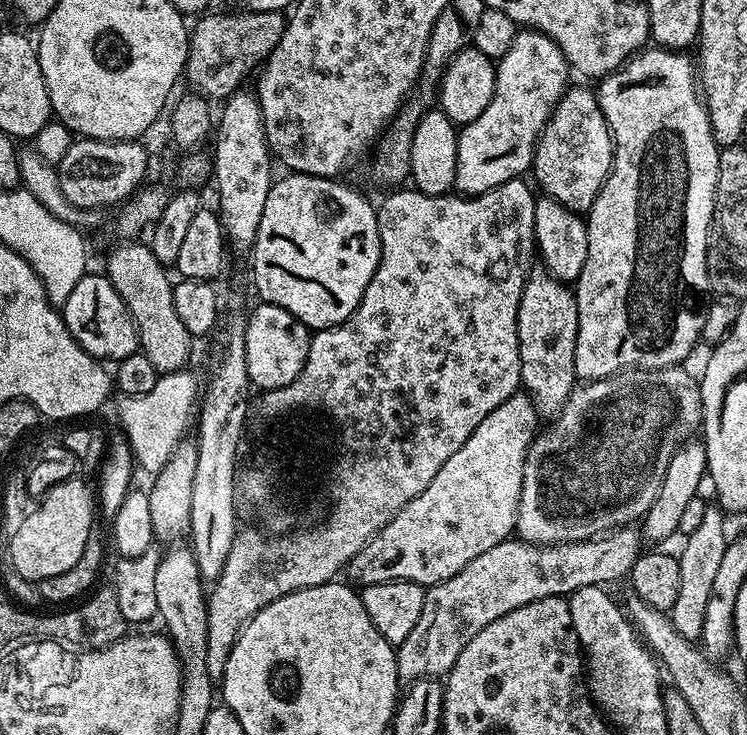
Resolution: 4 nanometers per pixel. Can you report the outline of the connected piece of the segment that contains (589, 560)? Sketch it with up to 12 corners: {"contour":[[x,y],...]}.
{"contour":[[625,526],[573,544],[509,538],[425,591],[404,682],[447,677],[502,614],[623,581]]}

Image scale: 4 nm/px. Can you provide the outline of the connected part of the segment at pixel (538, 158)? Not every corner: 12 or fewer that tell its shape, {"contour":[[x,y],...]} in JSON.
{"contour":[[572,86],[530,172],[586,214],[610,174],[612,132],[595,91]]}

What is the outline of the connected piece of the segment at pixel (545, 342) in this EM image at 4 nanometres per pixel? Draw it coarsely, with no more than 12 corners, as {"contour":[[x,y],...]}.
{"contour":[[536,266],[516,333],[523,391],[555,417],[578,384],[575,291]]}

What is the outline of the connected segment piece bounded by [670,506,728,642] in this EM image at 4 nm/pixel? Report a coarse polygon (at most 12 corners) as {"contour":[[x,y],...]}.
{"contour":[[705,507],[678,552],[670,615],[699,641],[710,589],[726,554],[725,513]]}

